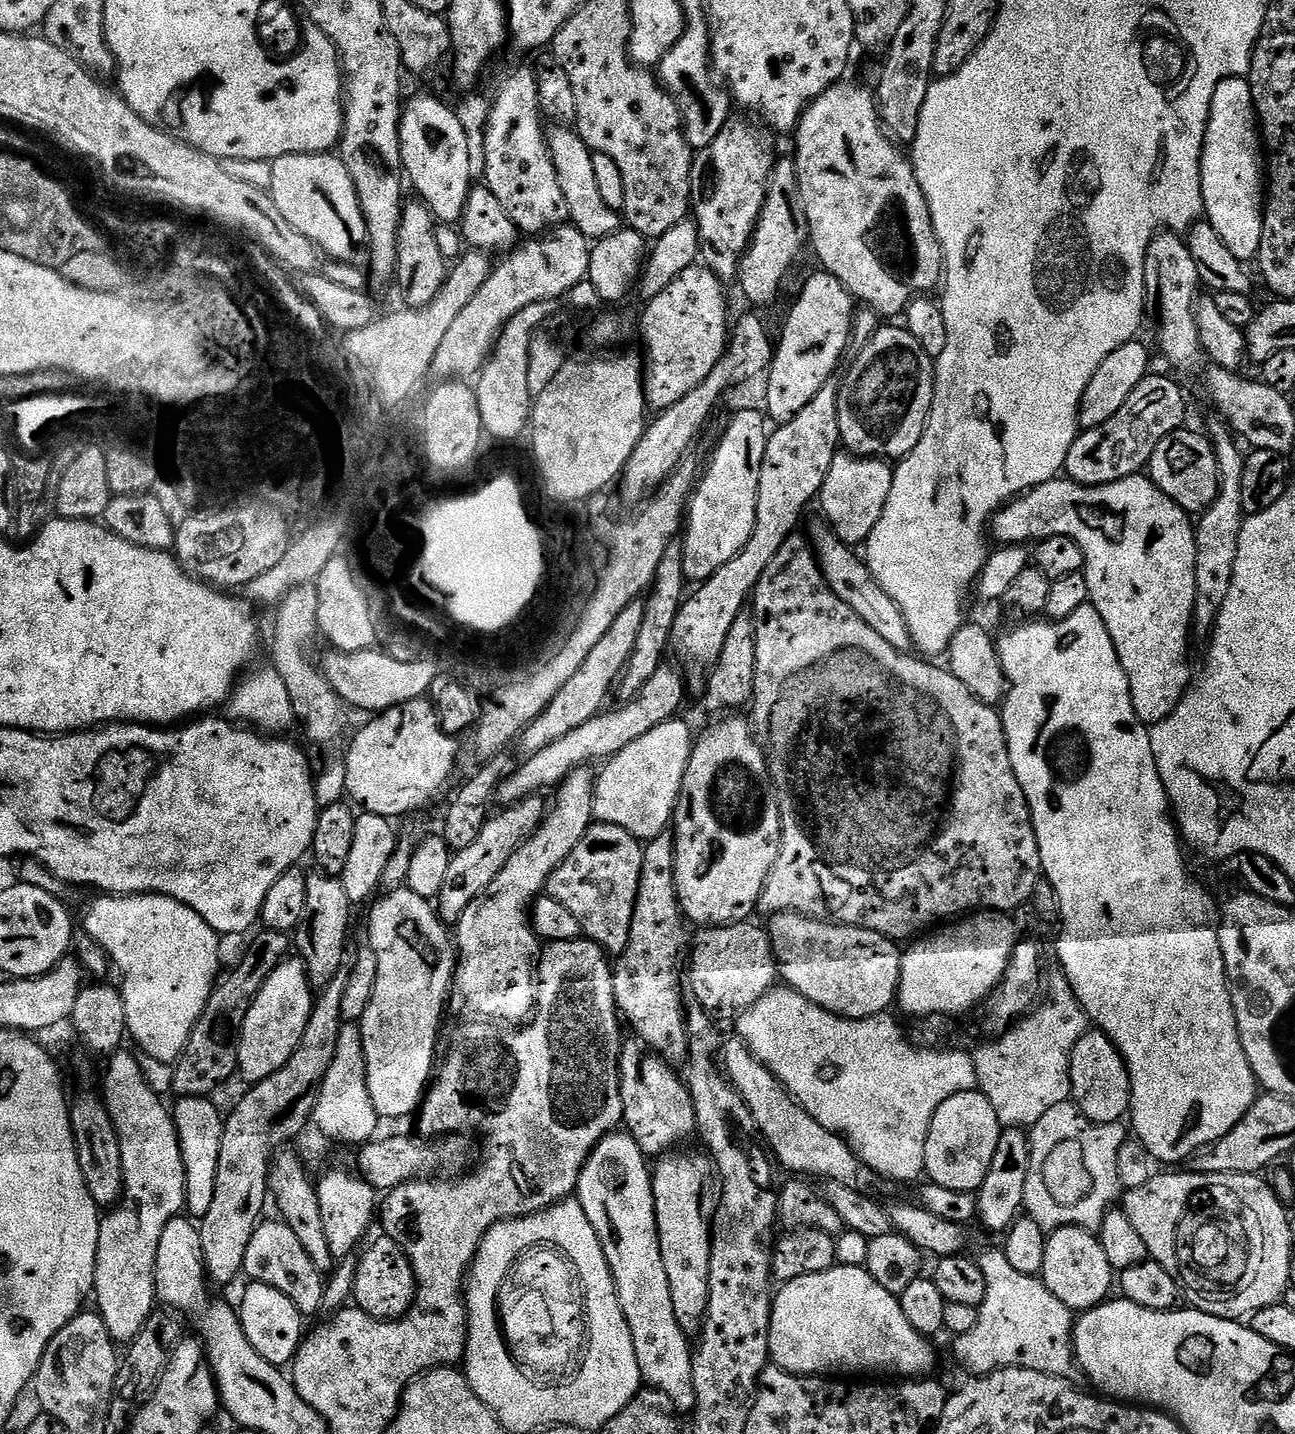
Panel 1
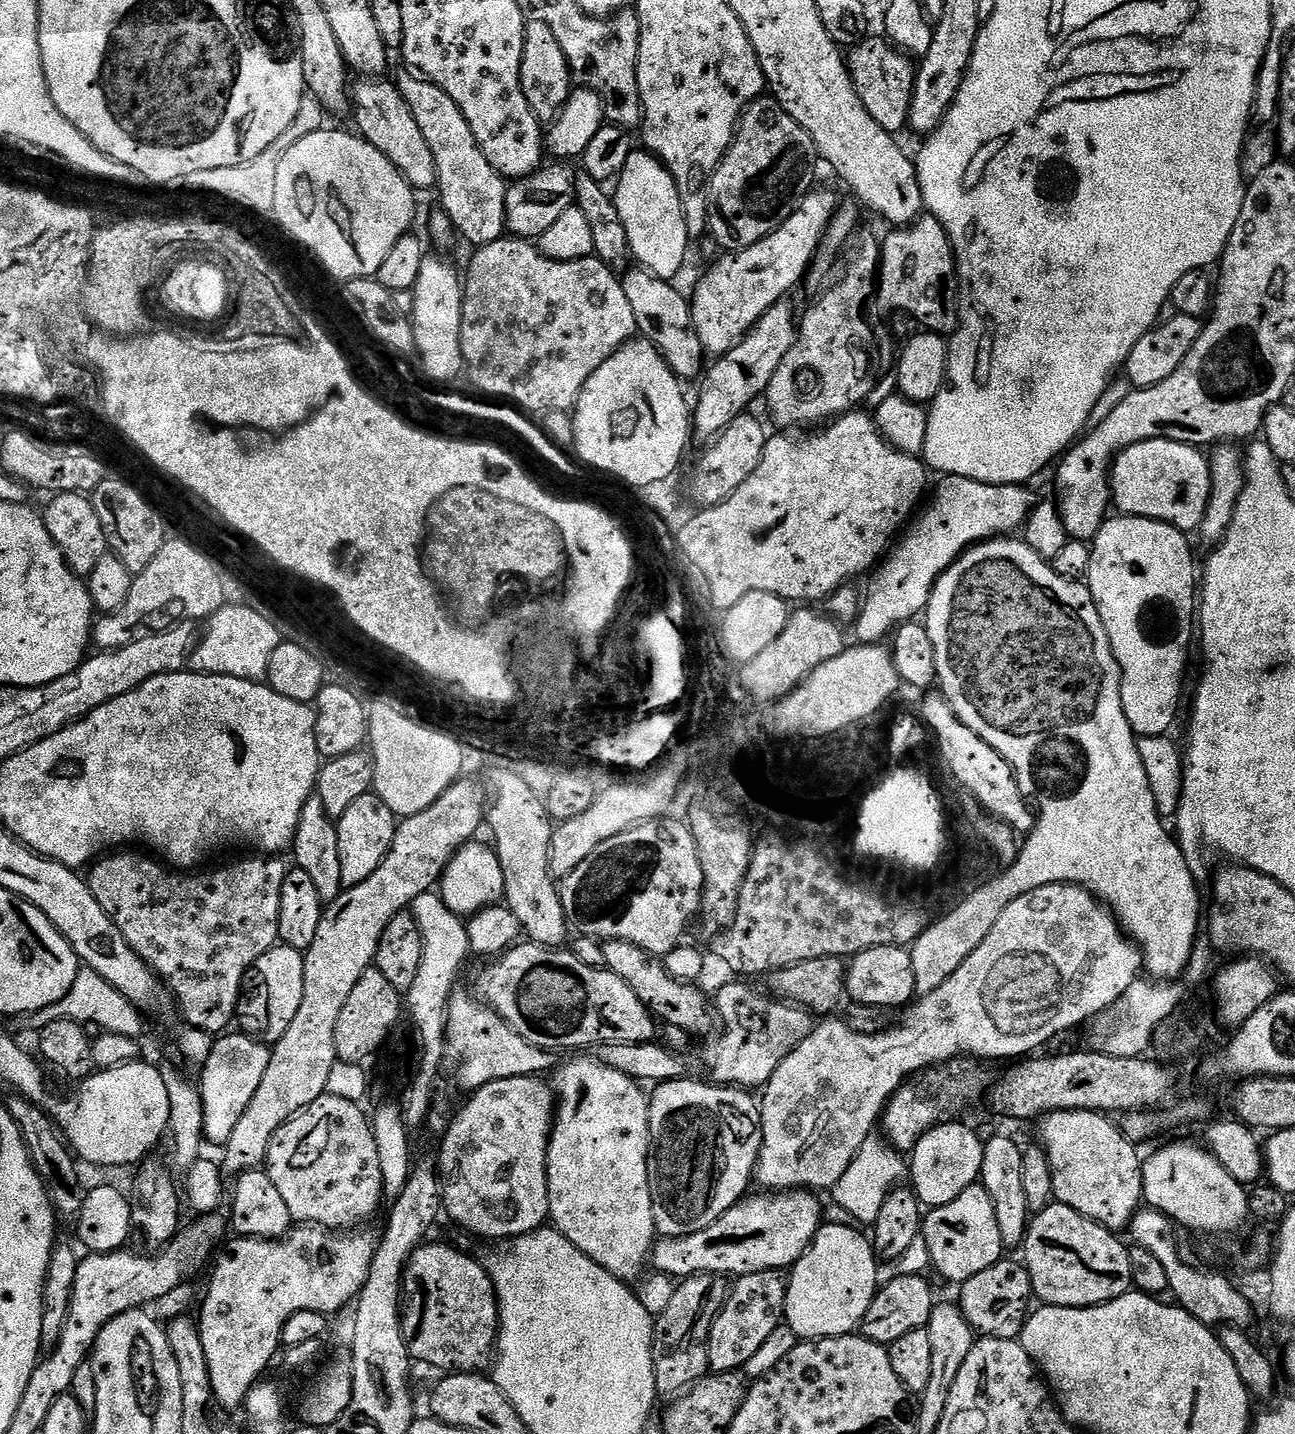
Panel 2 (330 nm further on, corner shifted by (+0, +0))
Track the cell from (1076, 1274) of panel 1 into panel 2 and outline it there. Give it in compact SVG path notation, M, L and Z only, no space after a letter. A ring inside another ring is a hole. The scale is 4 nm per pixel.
M1053 1202L1041 1212L1035 1213L1035 1215L1031 1217L1028 1225L1028 1232L1024 1235L1024 1242L1022 1245L1022 1253L1024 1252L1022 1260L1032 1279L1032 1291L1035 1299L1039 1301L1041 1305L1051 1306L1053 1308L1093 1308L1096 1304L1108 1304L1111 1300L1116 1300L1119 1296L1124 1296L1133 1287L1133 1283L1132 1275L1130 1274L1130 1254L1128 1253L1126 1244L1123 1244L1120 1239L1121 1237L1117 1235L1117 1233L1112 1232L1109 1228L1103 1228L1098 1222L1094 1222L1090 1218L1086 1218L1074 1210L1070 1210L1070 1206L1066 1206L1065 1204Z

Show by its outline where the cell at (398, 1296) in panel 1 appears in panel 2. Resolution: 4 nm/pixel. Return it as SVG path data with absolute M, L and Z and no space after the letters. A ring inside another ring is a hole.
M425 1242L414 1250L414 1254L408 1259L408 1265L404 1271L404 1291L402 1293L402 1303L400 1305L400 1329L404 1335L404 1341L408 1347L408 1355L413 1361L421 1360L424 1364L429 1364L432 1368L441 1368L441 1373L455 1374L458 1372L475 1372L484 1374L493 1367L494 1353L498 1347L498 1337L500 1334L500 1307L496 1301L496 1291L492 1285L492 1279L487 1267L480 1264L472 1256L467 1256L464 1252L459 1252L456 1248L451 1248L448 1244L431 1244Z

